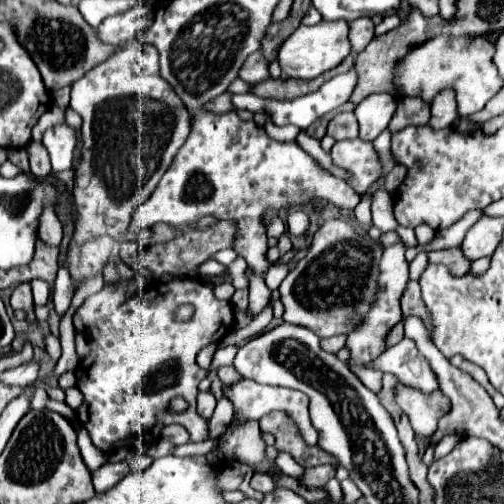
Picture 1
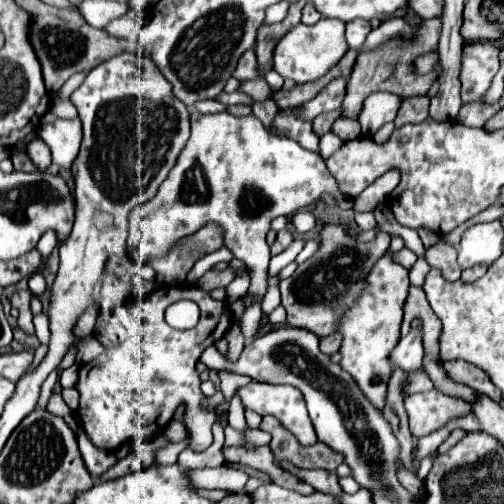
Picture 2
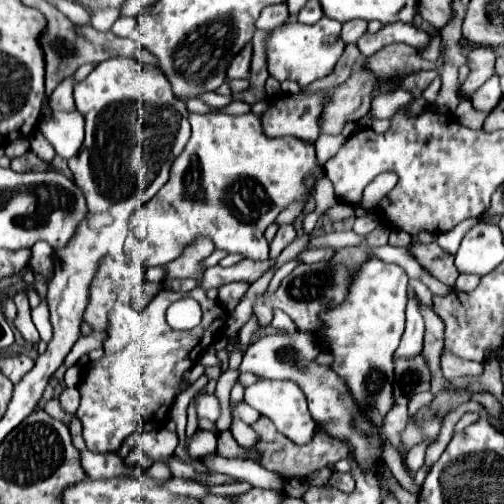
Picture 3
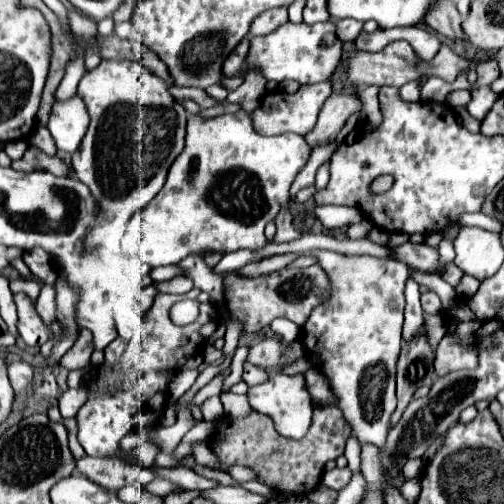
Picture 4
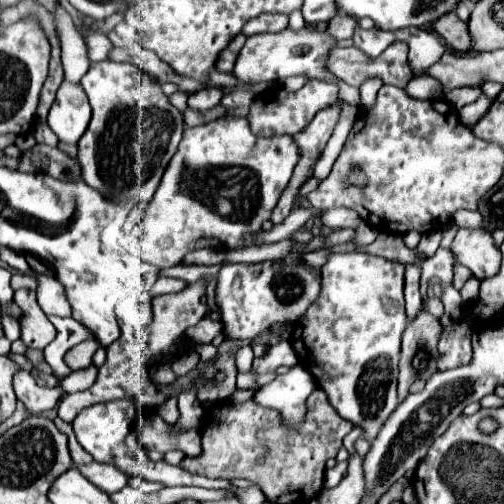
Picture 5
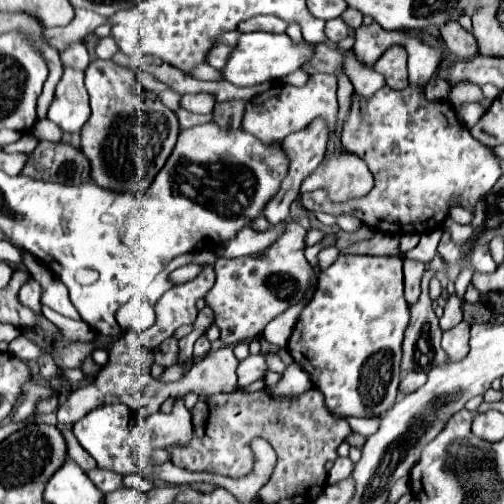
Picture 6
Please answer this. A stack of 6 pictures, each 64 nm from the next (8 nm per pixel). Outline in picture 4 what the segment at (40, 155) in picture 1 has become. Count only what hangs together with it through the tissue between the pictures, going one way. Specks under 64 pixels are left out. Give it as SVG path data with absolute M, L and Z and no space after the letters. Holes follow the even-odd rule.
M38 126L38 128L34 130L34 134L30 136L30 144L34 144L36 148L40 148L40 150L48 152L50 156L52 156L52 154L56 154L54 138L52 138L52 134L48 132L48 128L46 128L46 126Z

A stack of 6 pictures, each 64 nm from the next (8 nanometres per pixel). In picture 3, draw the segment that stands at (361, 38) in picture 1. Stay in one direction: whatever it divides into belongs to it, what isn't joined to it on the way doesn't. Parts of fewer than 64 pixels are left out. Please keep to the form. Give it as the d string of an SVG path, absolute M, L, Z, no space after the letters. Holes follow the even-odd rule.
M348 20L342 24L342 32L340 32L340 38L350 44L350 42L358 42L358 38L366 32L366 26L368 22L366 20Z

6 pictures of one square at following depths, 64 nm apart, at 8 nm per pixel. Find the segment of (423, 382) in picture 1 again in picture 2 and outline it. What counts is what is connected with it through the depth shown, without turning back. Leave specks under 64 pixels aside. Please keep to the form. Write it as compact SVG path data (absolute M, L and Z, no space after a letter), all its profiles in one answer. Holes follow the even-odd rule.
M412 328L404 338L400 338L398 346L392 350L390 362L398 368L410 370L422 366L422 328Z

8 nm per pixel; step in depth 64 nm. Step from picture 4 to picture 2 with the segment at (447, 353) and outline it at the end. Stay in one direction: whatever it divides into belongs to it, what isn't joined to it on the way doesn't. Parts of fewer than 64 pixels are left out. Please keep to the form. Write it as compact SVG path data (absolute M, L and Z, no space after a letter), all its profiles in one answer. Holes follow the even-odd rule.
M446 360L442 366L444 366L450 380L472 386L474 390L484 392L494 402L498 402L502 398L500 390L490 382L488 374L482 368L478 368L476 364L470 364L470 362L464 362L464 360Z

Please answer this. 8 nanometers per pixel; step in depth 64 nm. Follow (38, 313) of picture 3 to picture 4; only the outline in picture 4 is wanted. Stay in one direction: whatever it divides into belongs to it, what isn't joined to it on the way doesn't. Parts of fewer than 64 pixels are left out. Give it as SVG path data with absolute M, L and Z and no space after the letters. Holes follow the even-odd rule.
M42 284L40 296L36 300L36 310L40 312L40 316L44 318L46 324L52 322L52 318L56 318L56 296L54 296L56 288L54 284Z

